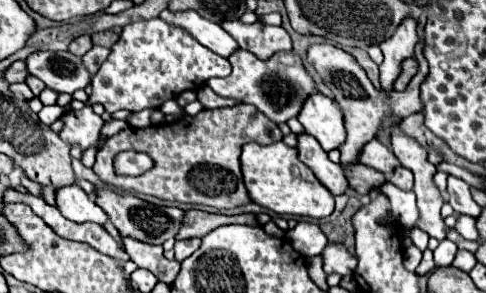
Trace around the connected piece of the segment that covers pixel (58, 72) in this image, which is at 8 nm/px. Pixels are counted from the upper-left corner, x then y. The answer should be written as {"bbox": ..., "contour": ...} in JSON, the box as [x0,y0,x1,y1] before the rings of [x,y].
{"bbox":[26,51,92,93],"contour":[[[38,51],[26,59],[28,71],[58,93],[74,93],[90,85],[92,75],[82,59],[68,51]]]}

